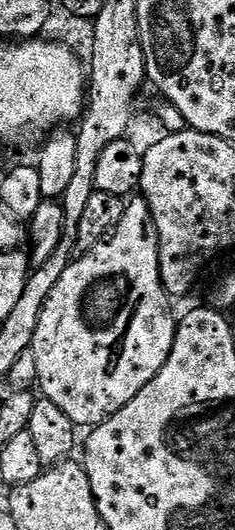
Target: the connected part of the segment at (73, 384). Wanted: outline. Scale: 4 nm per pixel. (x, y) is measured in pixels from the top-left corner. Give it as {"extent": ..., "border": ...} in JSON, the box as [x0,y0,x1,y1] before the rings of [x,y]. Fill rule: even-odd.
{"extent":[30,196,178,427],"border":[[[133,196],[128,201],[126,215],[122,215],[122,223],[90,251],[73,259],[50,299],[46,299],[30,350],[36,364],[36,381],[44,392],[41,394],[50,403],[62,407],[77,427],[101,425],[122,411],[158,375],[170,355],[170,347],[174,347],[178,317],[172,314],[172,305],[173,298],[168,296],[160,278],[160,240],[154,215],[150,215],[143,196]]]}

